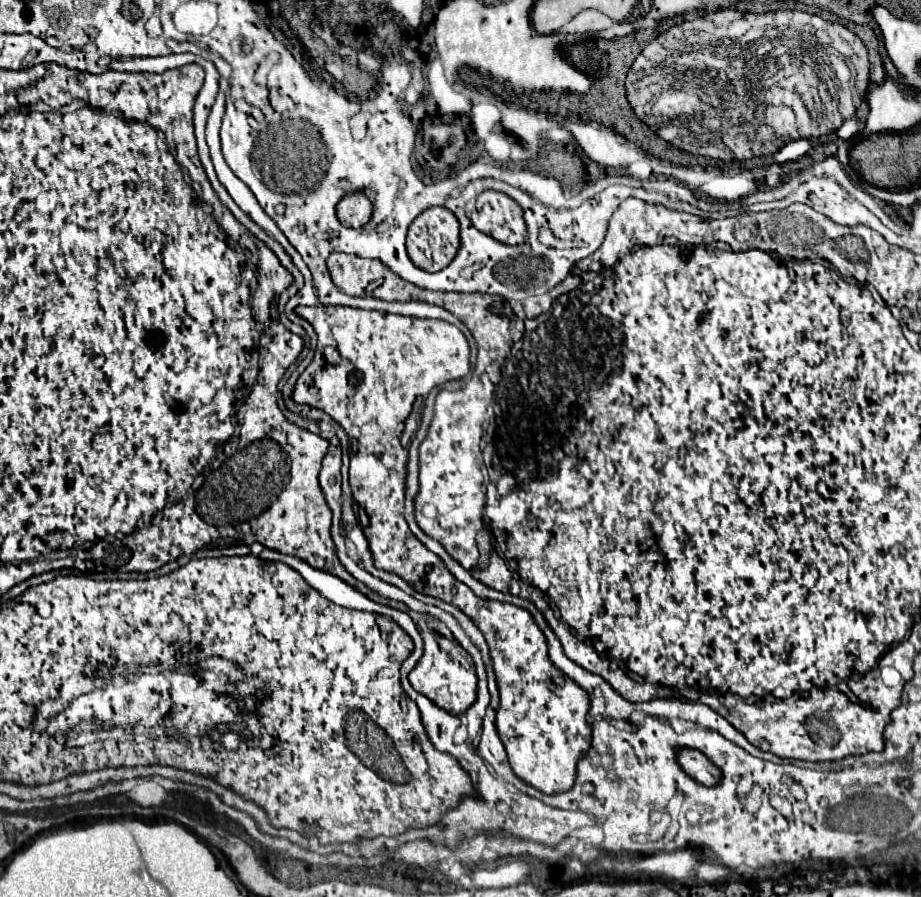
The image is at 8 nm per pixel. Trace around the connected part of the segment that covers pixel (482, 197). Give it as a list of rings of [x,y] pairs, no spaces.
[[[482,191],[476,197],[470,219],[478,231],[506,245],[522,245],[528,239],[522,207],[506,193]]]

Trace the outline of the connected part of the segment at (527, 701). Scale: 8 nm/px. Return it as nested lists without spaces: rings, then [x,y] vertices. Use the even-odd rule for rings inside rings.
[[[298,305],[296,313],[304,317],[314,331],[318,333],[318,347],[312,363],[306,367],[306,371],[296,381],[294,389],[294,401],[306,403],[310,407],[326,411],[334,421],[338,421],[350,439],[356,441],[358,451],[354,457],[350,457],[349,483],[354,493],[354,501],[364,507],[368,513],[368,527],[364,529],[364,535],[368,539],[370,553],[374,557],[374,565],[378,569],[396,573],[406,583],[410,583],[416,591],[424,595],[438,597],[446,603],[456,605],[460,611],[464,611],[474,625],[482,631],[492,657],[492,667],[498,681],[498,693],[500,693],[500,707],[496,713],[496,729],[498,735],[506,747],[508,761],[512,771],[526,781],[528,785],[536,787],[542,793],[562,793],[572,789],[576,779],[576,761],[590,749],[590,725],[586,721],[590,699],[588,693],[582,687],[570,687],[564,689],[556,681],[562,681],[562,671],[556,669],[548,659],[548,647],[542,631],[536,627],[532,615],[516,605],[500,603],[500,601],[486,601],[476,597],[470,587],[460,583],[442,563],[438,555],[428,551],[408,529],[408,523],[404,519],[404,479],[406,479],[406,449],[400,445],[400,435],[404,427],[404,419],[412,411],[412,403],[418,395],[426,397],[432,387],[462,379],[470,371],[470,349],[464,333],[446,321],[436,319],[416,319],[416,317],[404,317],[404,315],[392,315],[392,313],[378,313],[378,311],[364,311],[364,309],[352,309],[352,307],[304,307]],[[326,345],[332,345],[338,349],[338,353],[344,357],[344,363],[338,367],[326,367],[322,351]],[[310,385],[318,389],[318,393],[310,393]]]

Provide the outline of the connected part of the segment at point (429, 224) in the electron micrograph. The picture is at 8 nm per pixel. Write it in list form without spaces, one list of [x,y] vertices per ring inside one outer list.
[[[430,207],[422,211],[410,225],[406,237],[406,251],[412,263],[424,271],[440,271],[450,265],[460,249],[460,223],[446,207]]]

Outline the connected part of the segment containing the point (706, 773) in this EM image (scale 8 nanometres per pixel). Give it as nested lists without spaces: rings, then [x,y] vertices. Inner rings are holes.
[[[688,747],[678,749],[676,761],[686,775],[690,775],[694,781],[706,787],[712,787],[720,781],[720,769],[714,767],[714,763],[698,749],[688,749]]]

